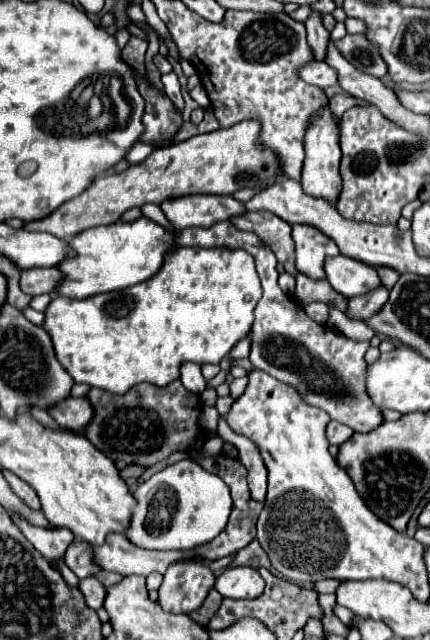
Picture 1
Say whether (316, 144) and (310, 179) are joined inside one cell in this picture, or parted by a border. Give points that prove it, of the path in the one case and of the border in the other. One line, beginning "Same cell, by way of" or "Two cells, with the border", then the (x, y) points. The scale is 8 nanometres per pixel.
Same cell, by way of (315, 162)

